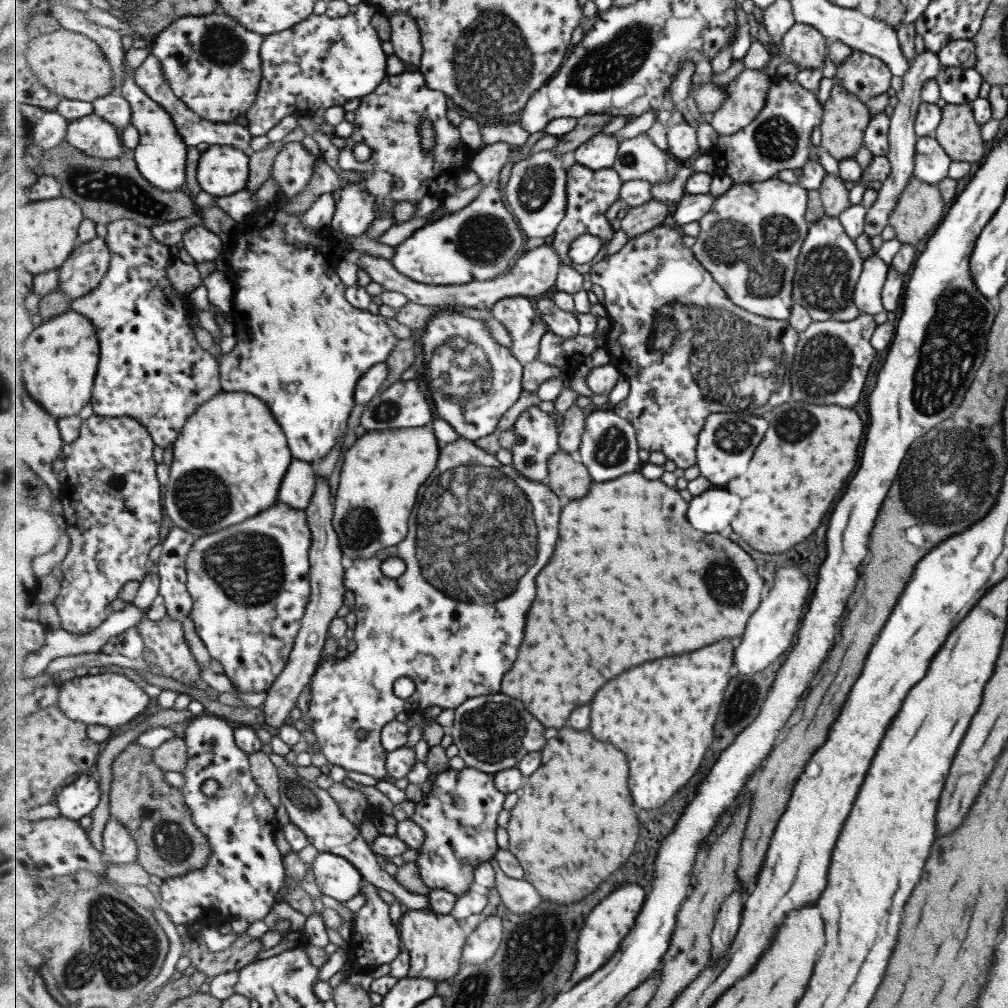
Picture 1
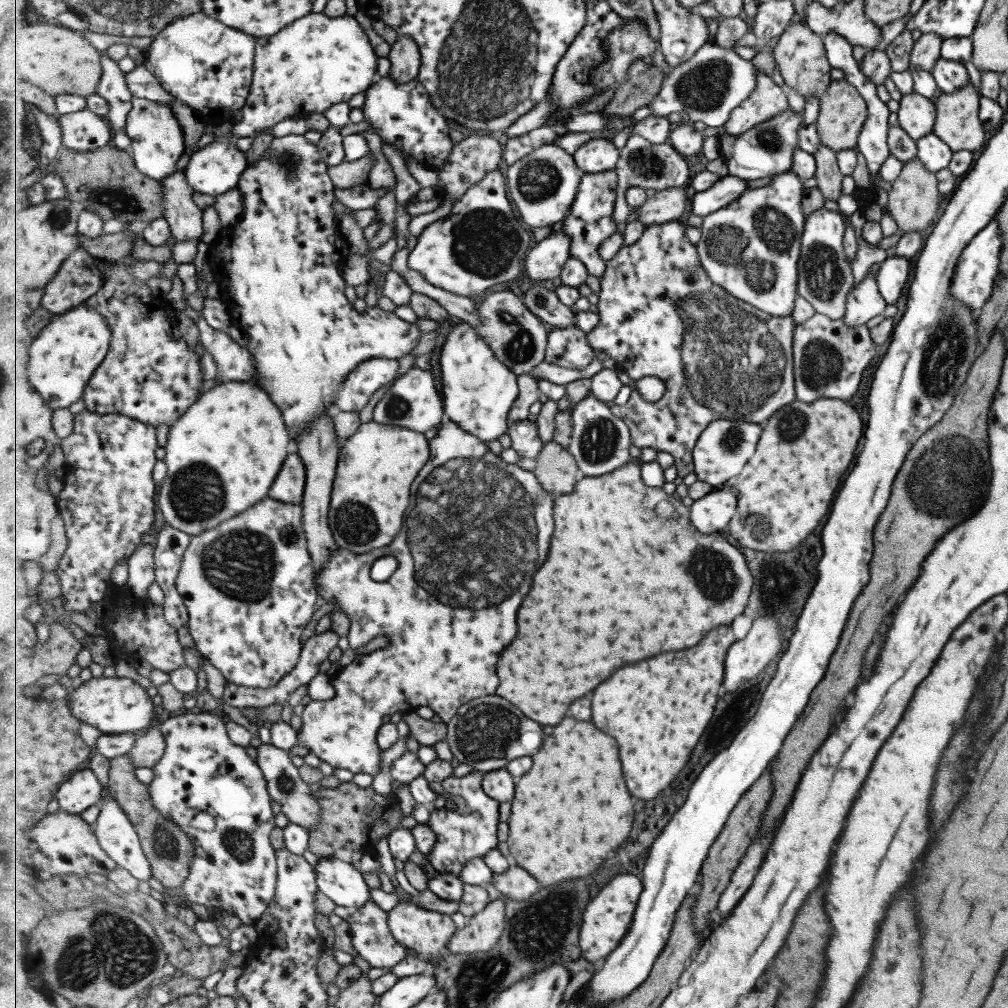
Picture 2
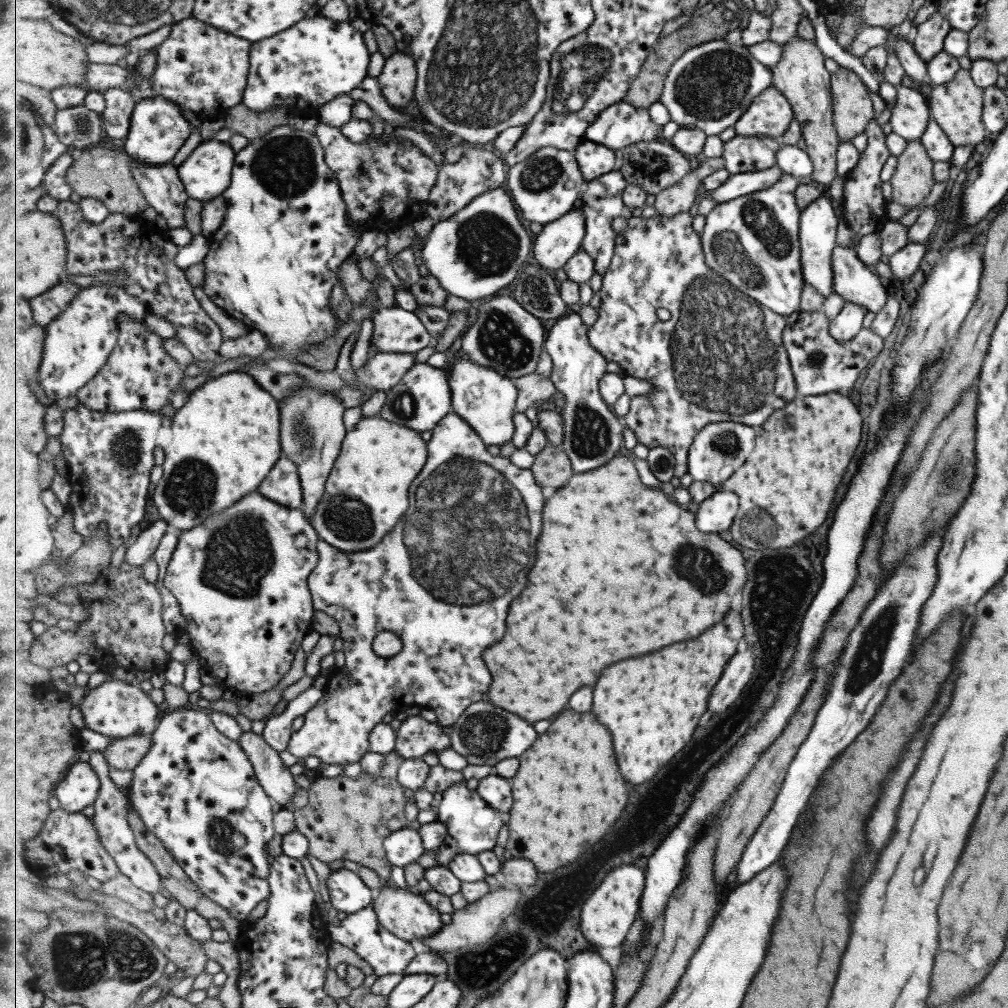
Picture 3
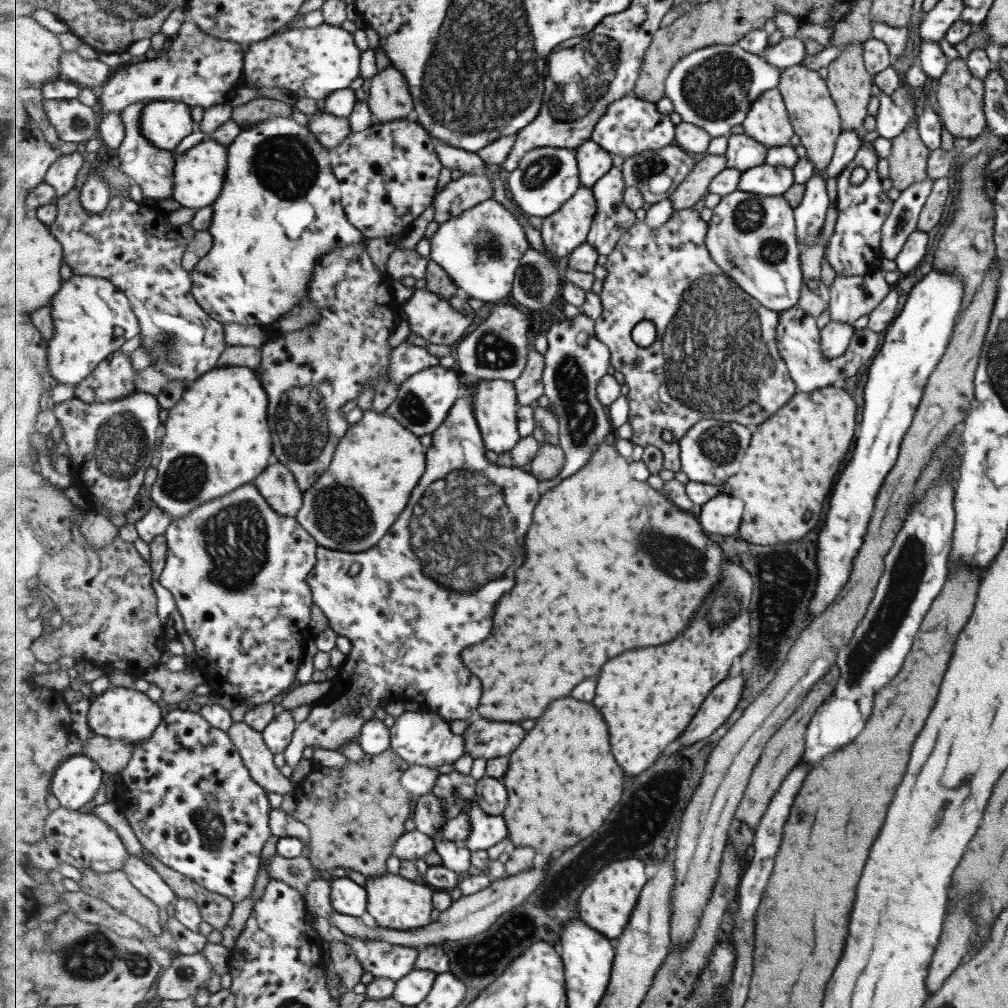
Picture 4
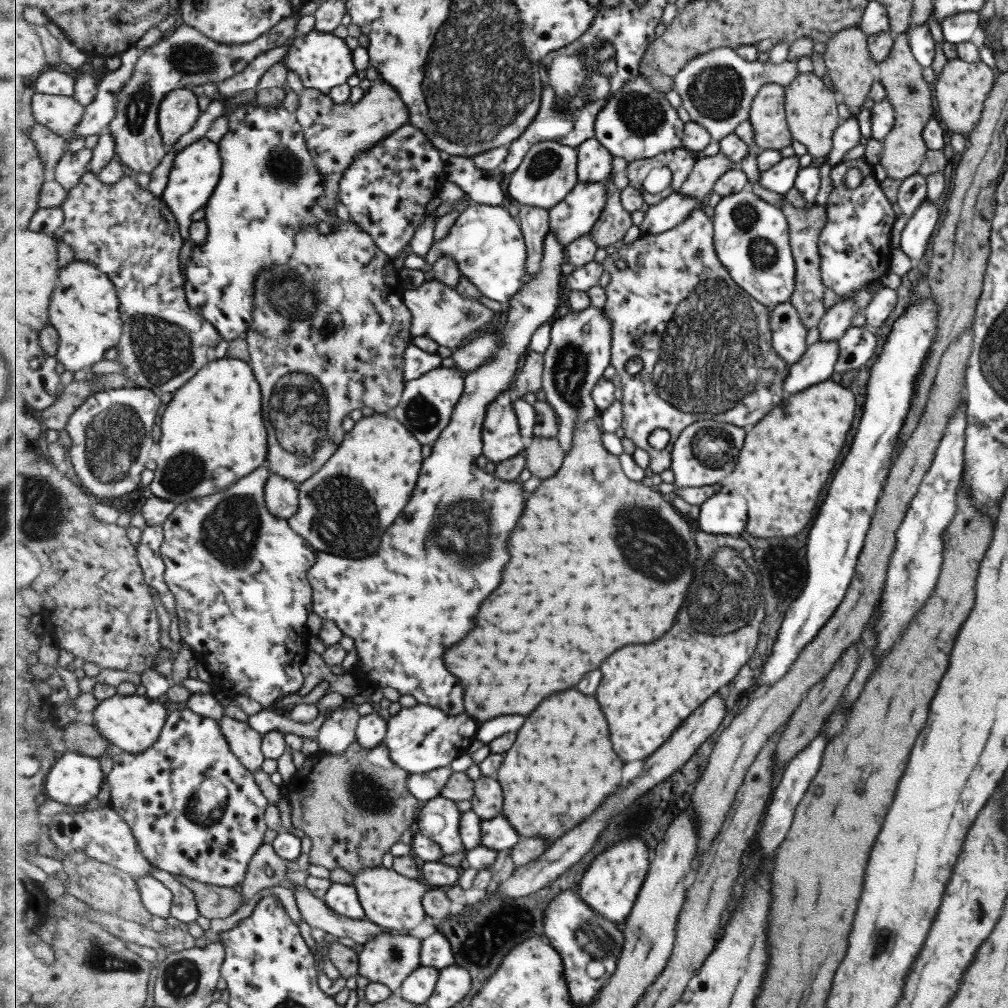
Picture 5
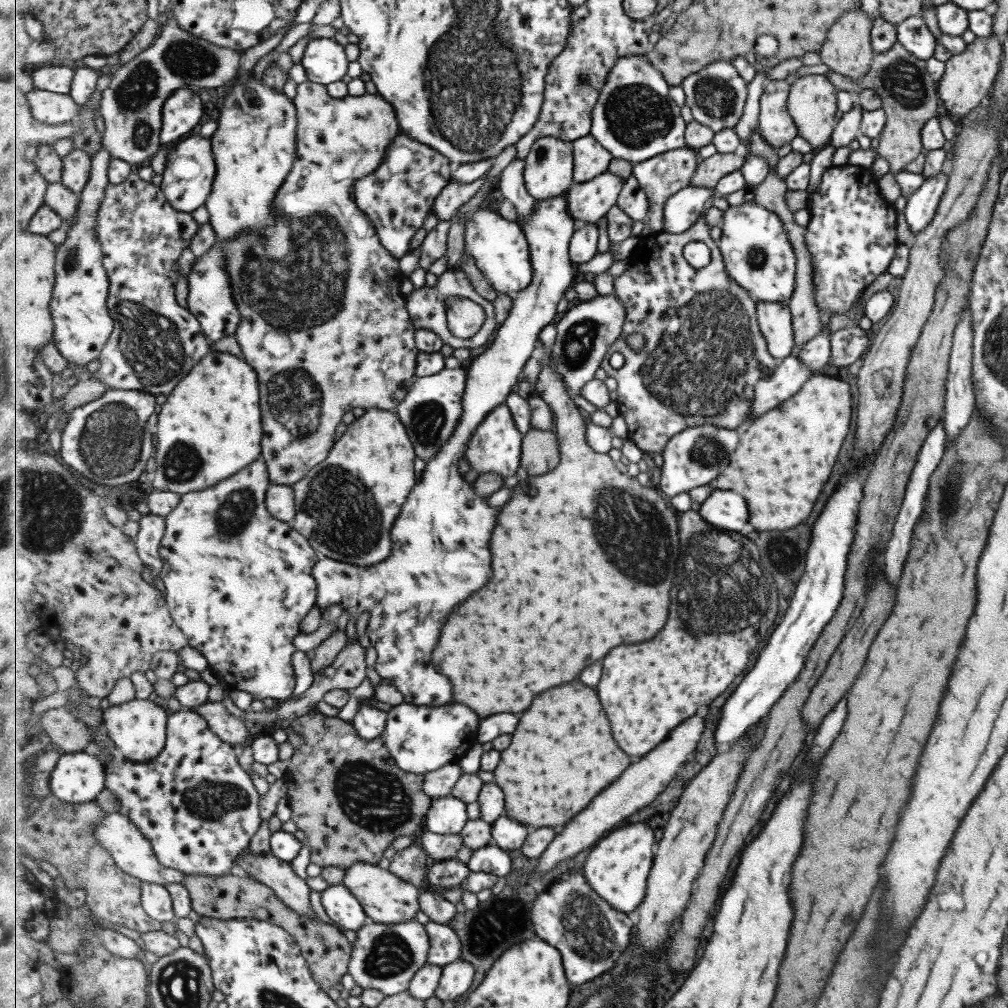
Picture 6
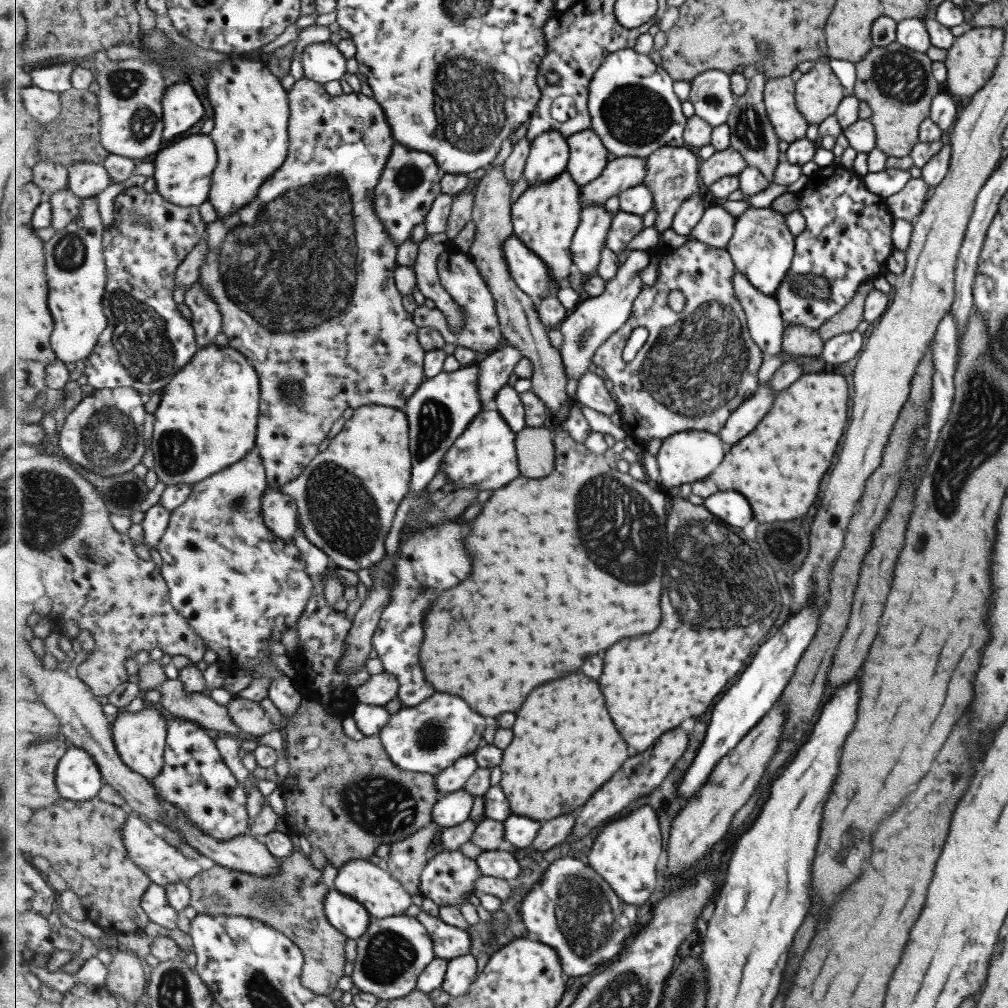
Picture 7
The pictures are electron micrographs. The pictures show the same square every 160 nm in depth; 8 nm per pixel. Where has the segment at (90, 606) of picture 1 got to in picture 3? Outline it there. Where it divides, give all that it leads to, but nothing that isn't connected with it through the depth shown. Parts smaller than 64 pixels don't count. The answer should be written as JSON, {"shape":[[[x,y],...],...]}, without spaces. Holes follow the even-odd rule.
{"shape":[[[81,402],[74,407],[65,408],[65,426],[60,439],[62,454],[69,466],[69,474],[61,476],[58,473],[50,473],[47,483],[60,503],[76,514],[73,526],[85,538],[85,544],[91,542],[97,532],[105,532],[111,542],[111,550],[114,551],[123,544],[130,546],[128,542],[131,541],[131,528],[137,526],[147,512],[145,506],[149,498],[151,470],[155,466],[153,450],[157,446],[157,434],[161,430],[161,418],[159,413],[143,409],[126,413],[101,412]]]}

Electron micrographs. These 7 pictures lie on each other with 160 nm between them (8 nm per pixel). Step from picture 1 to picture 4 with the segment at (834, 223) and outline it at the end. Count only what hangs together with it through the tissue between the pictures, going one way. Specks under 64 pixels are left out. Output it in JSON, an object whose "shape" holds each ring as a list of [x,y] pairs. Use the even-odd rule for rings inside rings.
{"shape":[[[814,173],[804,186],[802,199],[794,210],[796,235],[802,240],[802,245],[816,245],[823,232],[824,218],[830,203],[825,193],[825,177]]]}

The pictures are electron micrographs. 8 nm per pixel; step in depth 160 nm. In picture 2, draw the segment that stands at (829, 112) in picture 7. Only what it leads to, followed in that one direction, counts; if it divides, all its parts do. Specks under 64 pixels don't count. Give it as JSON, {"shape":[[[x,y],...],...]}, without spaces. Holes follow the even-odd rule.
{"shape":[[[791,22],[778,36],[773,46],[773,59],[779,69],[784,86],[793,89],[801,98],[816,96],[820,99],[829,85],[829,64],[825,60],[825,50],[817,33],[809,30],[803,23]],[[819,143],[817,150],[812,154],[815,163],[816,188],[823,198],[828,198],[834,202],[841,196],[842,174],[838,171],[836,163],[836,151],[828,146]]]}

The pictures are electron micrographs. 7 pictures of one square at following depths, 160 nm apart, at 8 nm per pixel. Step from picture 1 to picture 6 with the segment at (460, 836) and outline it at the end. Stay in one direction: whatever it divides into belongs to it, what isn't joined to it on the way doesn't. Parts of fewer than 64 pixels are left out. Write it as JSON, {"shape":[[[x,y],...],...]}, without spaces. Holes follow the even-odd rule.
{"shape":[[[505,814],[494,822],[490,844],[506,851],[519,850],[525,844],[530,831],[526,824]]]}

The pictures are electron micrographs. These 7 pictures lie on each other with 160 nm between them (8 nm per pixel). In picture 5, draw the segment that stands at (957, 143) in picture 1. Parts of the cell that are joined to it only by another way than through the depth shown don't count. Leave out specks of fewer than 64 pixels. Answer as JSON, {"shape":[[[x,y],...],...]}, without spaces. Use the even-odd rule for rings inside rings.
{"shape":[[[960,59],[948,60],[936,78],[931,89],[937,101],[937,118],[953,133],[966,135],[980,120],[983,101],[991,90],[996,78],[989,65],[983,62],[965,62]]]}

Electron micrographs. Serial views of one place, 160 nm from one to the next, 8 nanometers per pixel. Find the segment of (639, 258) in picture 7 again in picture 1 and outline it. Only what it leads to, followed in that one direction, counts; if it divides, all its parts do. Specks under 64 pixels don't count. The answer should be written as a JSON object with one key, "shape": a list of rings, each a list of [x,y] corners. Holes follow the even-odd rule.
{"shape":[[[547,331],[540,344],[538,359],[572,371],[597,348],[597,342],[592,336],[583,336],[579,333],[576,337],[565,338],[553,331]],[[590,408],[582,434],[577,457],[589,469],[595,482],[607,482],[641,470],[644,463],[639,460],[640,443],[636,435],[636,427],[629,419],[615,414],[613,410]]]}

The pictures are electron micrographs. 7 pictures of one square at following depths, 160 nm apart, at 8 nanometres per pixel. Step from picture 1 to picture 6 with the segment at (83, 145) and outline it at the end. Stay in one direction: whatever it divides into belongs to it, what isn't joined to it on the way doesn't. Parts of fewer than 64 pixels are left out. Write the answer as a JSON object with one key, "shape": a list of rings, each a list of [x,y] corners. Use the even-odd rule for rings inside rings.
{"shape":[[[27,86],[33,117],[45,124],[73,122],[79,114],[79,104],[70,94],[59,94]]]}

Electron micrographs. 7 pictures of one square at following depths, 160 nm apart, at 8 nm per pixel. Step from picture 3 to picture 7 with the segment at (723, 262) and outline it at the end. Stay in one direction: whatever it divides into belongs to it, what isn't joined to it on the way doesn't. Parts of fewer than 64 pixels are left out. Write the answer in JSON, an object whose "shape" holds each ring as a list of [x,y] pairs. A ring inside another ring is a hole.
{"shape":[[[770,206],[750,207],[738,216],[734,236],[726,249],[732,254],[737,270],[745,274],[757,290],[773,297],[791,268],[795,256],[795,236],[788,229],[784,215],[780,212]]]}

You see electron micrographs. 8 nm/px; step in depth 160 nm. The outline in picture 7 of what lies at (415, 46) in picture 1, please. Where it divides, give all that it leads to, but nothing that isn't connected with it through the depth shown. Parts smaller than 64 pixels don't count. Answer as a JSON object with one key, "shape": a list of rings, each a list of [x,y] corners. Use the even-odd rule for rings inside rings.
{"shape":[[[305,76],[292,86],[288,97],[292,108],[292,121],[289,122],[288,158],[273,174],[273,178],[265,182],[262,192],[252,204],[239,209],[238,213],[232,214],[231,217],[217,217],[215,221],[206,224],[208,228],[205,237],[209,252],[201,267],[201,276],[198,280],[220,306],[225,323],[223,333],[230,338],[230,345],[240,350],[260,373],[260,422],[256,446],[264,459],[268,481],[273,489],[299,478],[301,473],[312,464],[319,454],[319,444],[327,438],[333,424],[343,416],[347,408],[360,409],[365,405],[383,405],[404,409],[409,399],[427,378],[424,373],[427,351],[420,343],[421,328],[416,326],[414,314],[404,306],[404,294],[401,294],[396,285],[396,268],[399,265],[397,244],[393,242],[374,205],[377,185],[388,166],[393,147],[397,143],[392,133],[392,124],[385,115],[385,108],[381,107],[380,102],[377,102],[374,97],[365,96],[365,94],[352,92],[333,96],[319,82],[309,80]]]}

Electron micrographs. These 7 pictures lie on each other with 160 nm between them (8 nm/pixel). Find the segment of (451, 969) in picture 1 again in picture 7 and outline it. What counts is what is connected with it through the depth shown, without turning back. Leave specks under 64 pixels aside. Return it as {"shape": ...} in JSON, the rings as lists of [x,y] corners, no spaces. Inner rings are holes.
{"shape":[[[359,859],[346,862],[338,869],[333,888],[357,899],[373,917],[380,919],[405,914],[409,910],[409,906],[413,904],[412,894],[404,886],[404,883],[393,878],[388,869],[382,870],[368,860]]]}

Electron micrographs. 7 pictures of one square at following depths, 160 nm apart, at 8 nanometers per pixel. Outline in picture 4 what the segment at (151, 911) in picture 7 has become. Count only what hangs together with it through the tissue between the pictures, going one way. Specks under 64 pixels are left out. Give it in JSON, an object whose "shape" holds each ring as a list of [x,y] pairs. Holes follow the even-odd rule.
{"shape":[[[130,854],[124,871],[132,879],[132,883],[159,908],[167,908],[177,900],[176,891],[159,874],[153,866],[149,865],[140,855]]]}

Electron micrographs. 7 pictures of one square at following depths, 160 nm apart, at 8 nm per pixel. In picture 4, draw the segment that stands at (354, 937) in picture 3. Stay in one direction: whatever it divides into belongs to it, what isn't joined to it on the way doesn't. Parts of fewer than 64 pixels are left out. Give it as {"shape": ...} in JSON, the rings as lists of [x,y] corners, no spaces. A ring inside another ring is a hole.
{"shape":[[[345,934],[345,938],[356,951],[364,970],[375,978],[390,978],[397,982],[416,969],[420,948],[381,939],[353,938],[350,934]]]}

